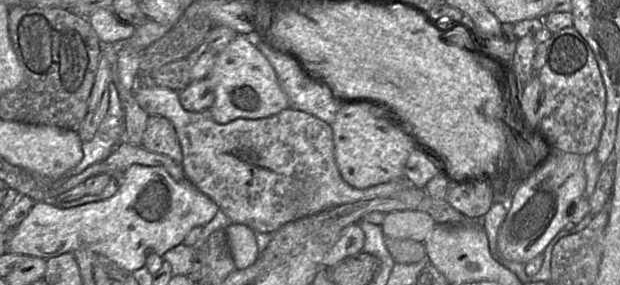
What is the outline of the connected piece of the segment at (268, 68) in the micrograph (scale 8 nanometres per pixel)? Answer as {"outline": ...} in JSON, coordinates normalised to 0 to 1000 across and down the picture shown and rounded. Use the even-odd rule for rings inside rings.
{"outline":[[[384,119],[356,175],[335,270],[347,319],[347,354],[337,386],[345,425],[353,435],[385,414],[431,414],[468,379],[466,347],[440,235],[426,189],[390,119]]]}

